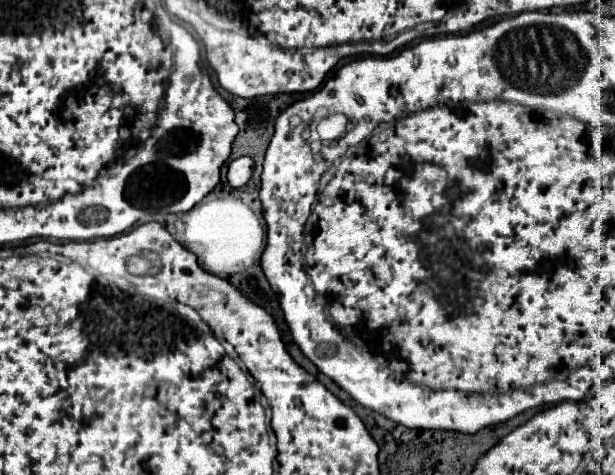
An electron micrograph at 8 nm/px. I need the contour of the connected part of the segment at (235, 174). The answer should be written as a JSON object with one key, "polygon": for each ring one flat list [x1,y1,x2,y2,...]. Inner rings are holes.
{"polygon":[[238,157,230,163,228,167,228,183,230,187,238,189,238,187,244,187,248,183,248,179,252,177,252,165,254,161,250,157]]}

